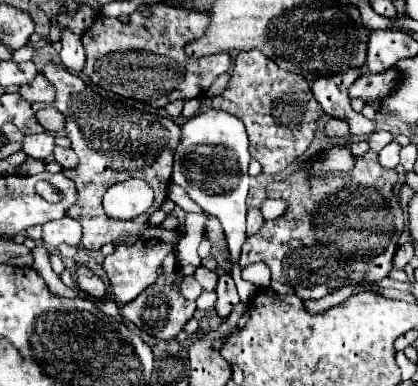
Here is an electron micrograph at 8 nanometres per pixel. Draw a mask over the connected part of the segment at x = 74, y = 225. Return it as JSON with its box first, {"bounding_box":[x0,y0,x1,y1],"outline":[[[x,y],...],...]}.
{"bounding_box":[42,217,82,247],"outline":[[[62,217],[58,221],[48,221],[46,225],[42,225],[44,229],[44,243],[48,247],[58,247],[62,243],[68,243],[68,245],[80,245],[80,239],[82,239],[82,225],[72,219],[72,217]]]}

